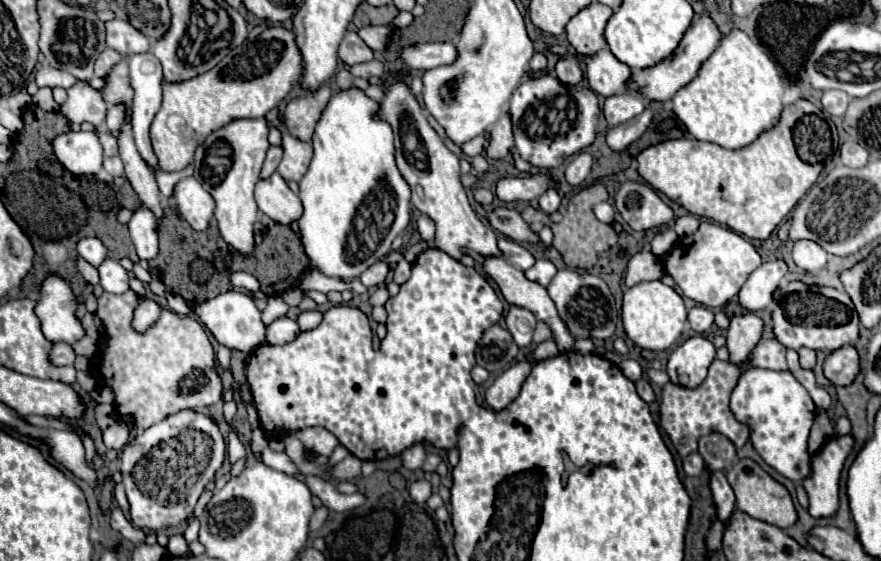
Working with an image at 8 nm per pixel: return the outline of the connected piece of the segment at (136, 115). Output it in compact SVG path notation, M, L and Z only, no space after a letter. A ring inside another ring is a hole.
M137 53L129 57L129 77L135 91L133 97L133 135L137 149L147 163L147 167L155 173L159 171L157 157L153 153L149 141L149 127L155 113L161 107L161 63L153 53Z

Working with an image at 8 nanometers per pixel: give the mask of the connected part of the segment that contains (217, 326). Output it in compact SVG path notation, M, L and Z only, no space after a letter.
M239 291L221 293L213 299L203 301L201 305L197 305L195 313L199 315L201 323L213 333L213 337L229 349L251 353L253 347L261 345L265 339L265 325L261 321L261 311L255 307L255 301L251 297L247 297L245 293L239 293Z

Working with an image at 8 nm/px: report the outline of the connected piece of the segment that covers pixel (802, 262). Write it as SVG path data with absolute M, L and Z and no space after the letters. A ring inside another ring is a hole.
M799 239L793 243L793 261L805 271L819 271L827 263L827 251L809 239Z

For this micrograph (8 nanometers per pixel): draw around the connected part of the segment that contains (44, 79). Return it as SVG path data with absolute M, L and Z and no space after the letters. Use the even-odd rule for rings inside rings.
M49 65L43 67L37 73L37 79L35 81L37 81L39 87L49 85L49 87L63 87L63 89L69 89L69 87L73 87L77 83L77 79L73 75L69 75L67 71L57 71L57 69L49 67Z

